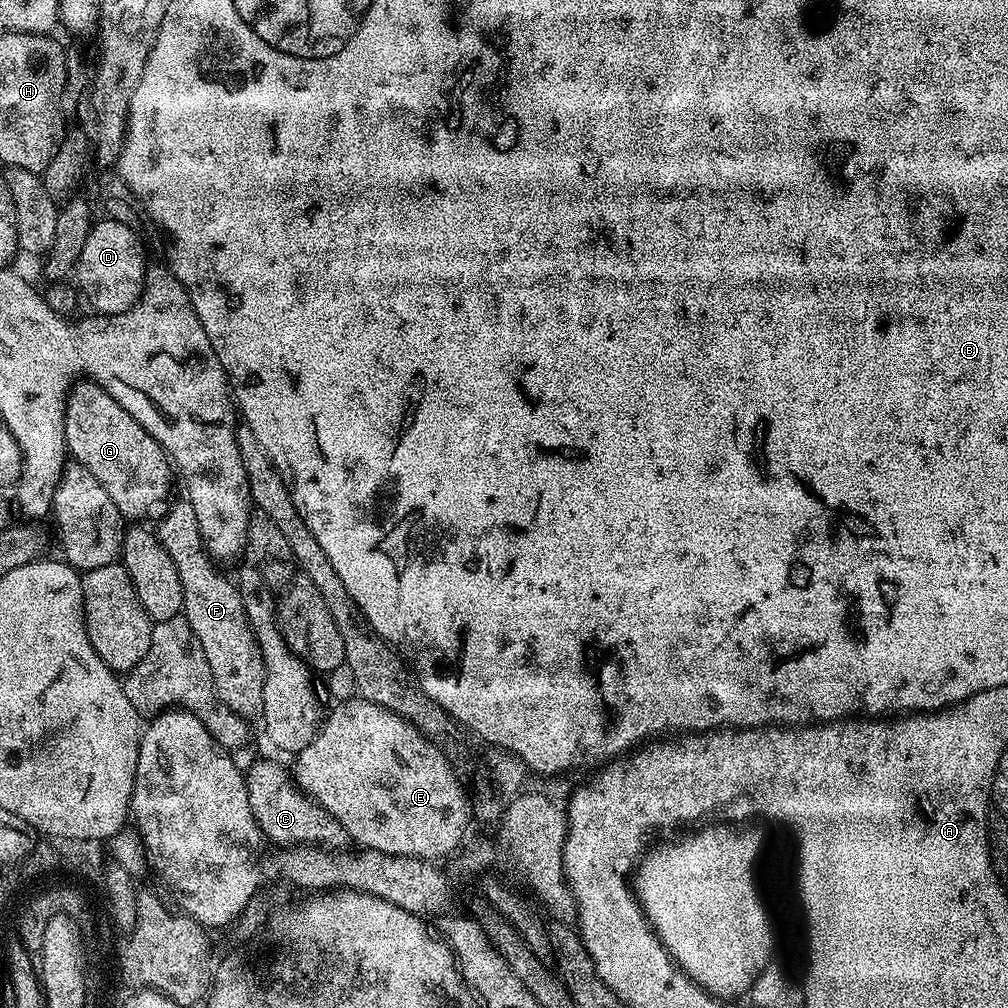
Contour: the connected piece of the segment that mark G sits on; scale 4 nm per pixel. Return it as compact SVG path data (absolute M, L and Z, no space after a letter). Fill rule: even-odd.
M80 378L73 383L66 393L64 402L64 447L74 455L75 463L86 466L102 486L110 498L114 498L114 506L118 506L120 515L128 522L156 522L169 511L168 483L174 476L174 468L160 443L150 435L102 386L91 378Z

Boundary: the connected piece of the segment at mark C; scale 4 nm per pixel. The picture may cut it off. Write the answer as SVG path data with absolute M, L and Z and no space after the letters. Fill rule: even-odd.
M256 764L246 772L250 808L260 833L270 845L296 850L307 846L312 850L336 850L344 836L344 827L325 811L297 790L293 777L280 764Z

